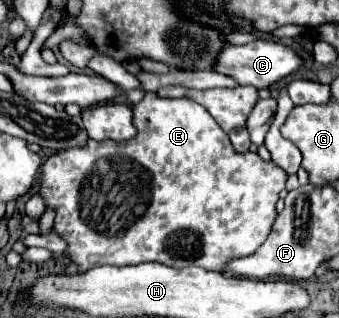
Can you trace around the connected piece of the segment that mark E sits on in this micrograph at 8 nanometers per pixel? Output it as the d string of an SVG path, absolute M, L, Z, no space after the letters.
M147 92L143 100L135 106L133 126L137 128L137 134L127 142L115 142L115 140L93 140L85 146L67 148L63 152L57 152L49 156L49 160L43 164L41 172L41 190L39 194L45 198L47 206L55 208L55 232L69 244L65 256L71 262L77 262L81 266L81 272L101 266L101 264L113 264L113 266L129 266L129 264L141 264L141 262L159 262L171 268L187 268L187 266L201 266L205 270L221 270L231 258L249 256L253 254L269 236L271 226L277 218L275 204L279 200L279 192L285 188L287 172L281 170L275 162L265 162L255 152L239 154L233 150L227 134L217 126L213 116L197 102L189 98L161 98L155 92Z

